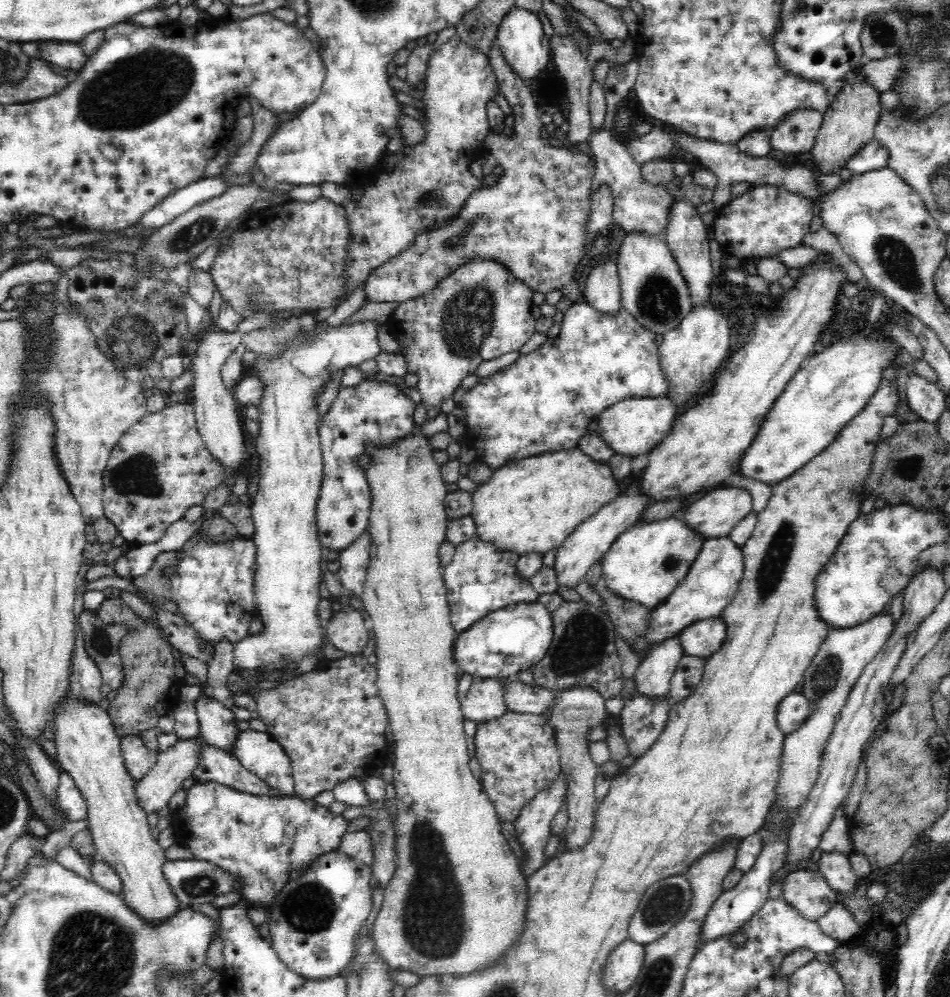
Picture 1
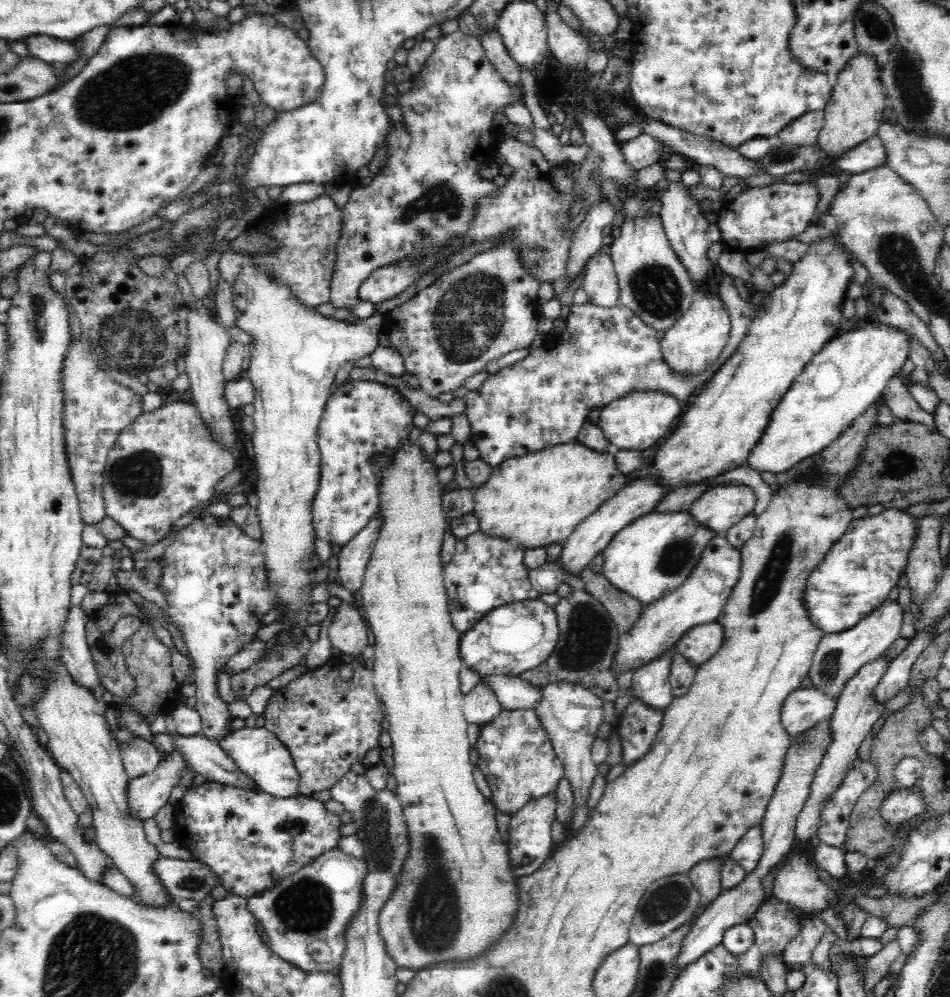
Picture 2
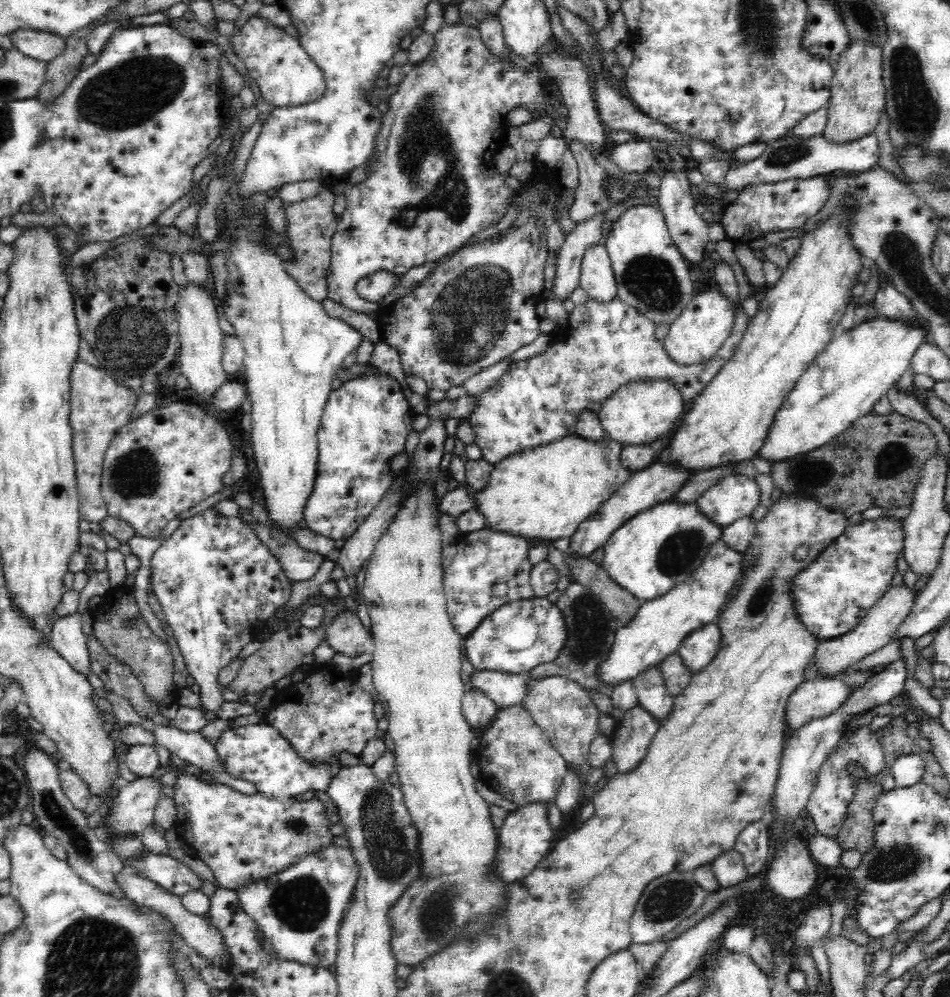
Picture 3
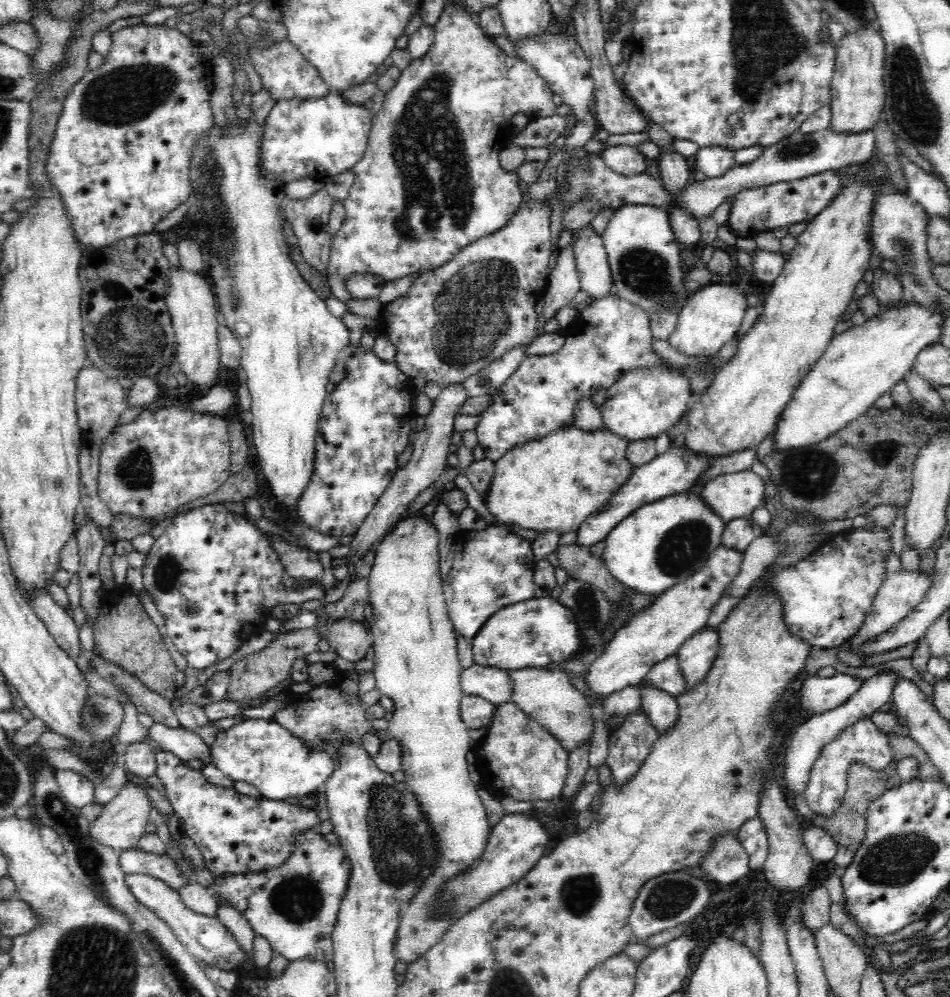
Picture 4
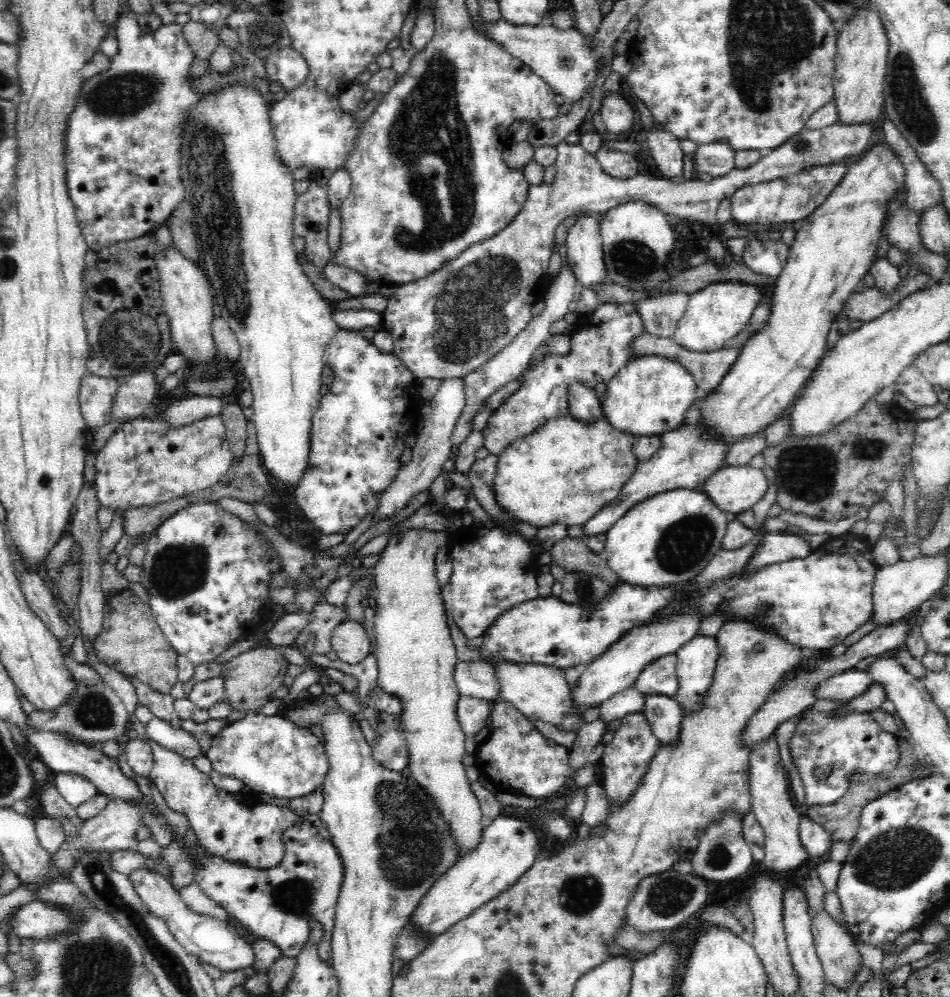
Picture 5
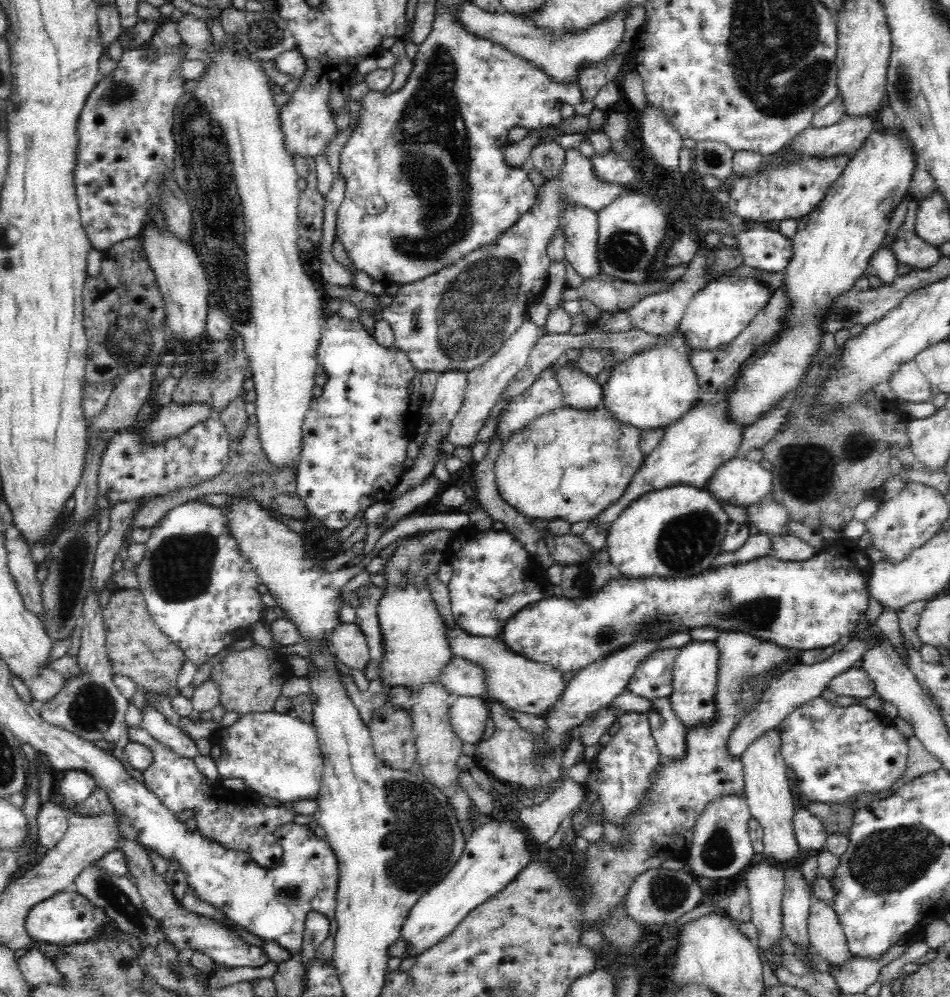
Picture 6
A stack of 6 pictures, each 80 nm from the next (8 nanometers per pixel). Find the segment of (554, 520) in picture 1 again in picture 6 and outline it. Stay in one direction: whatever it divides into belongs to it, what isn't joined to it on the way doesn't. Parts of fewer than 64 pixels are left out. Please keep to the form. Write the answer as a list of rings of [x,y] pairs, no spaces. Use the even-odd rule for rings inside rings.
[[[603,405],[593,411],[562,406],[540,415],[502,446],[495,464],[495,482],[504,503],[529,521],[564,520],[570,524],[596,519],[624,494],[645,459],[639,450],[640,429],[620,423]]]

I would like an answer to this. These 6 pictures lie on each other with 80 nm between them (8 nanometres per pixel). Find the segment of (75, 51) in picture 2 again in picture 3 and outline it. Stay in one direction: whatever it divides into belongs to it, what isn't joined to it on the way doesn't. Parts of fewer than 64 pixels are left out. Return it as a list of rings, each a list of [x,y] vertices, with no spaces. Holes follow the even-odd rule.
[[[20,29],[9,36],[18,51],[45,63],[54,60],[65,49],[66,44],[60,36],[27,29]]]

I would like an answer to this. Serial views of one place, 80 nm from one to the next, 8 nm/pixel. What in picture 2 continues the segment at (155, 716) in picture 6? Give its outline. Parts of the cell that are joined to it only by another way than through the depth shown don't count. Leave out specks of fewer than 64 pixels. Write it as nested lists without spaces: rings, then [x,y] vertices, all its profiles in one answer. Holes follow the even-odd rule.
[[[200,734],[191,737],[174,735],[175,750],[180,750],[190,768],[201,774],[206,781],[214,781],[250,791],[260,791],[249,776],[235,766],[216,741]]]

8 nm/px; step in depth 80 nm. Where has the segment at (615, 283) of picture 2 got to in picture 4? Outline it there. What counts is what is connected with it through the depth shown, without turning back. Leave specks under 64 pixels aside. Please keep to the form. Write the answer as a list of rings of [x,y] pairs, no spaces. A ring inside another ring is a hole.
[[[591,224],[576,232],[578,238],[573,252],[575,252],[581,289],[592,300],[616,294],[603,239],[595,234]]]

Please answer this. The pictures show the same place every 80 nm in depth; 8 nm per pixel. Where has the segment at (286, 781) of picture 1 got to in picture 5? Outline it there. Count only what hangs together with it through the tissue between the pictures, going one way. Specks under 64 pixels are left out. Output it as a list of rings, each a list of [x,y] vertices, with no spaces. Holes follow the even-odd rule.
[[[250,714],[242,720],[231,723],[213,738],[205,758],[209,758],[214,770],[232,778],[238,778],[246,786],[258,793],[266,792],[272,798],[302,798],[312,794],[323,786],[329,769],[329,760],[325,754],[325,746],[309,729],[301,729],[279,714],[275,716],[260,716]]]

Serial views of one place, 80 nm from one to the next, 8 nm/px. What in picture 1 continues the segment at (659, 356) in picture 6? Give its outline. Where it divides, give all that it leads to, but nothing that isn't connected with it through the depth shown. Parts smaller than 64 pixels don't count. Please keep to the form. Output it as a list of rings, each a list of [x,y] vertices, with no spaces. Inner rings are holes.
[[[667,396],[632,397],[609,406],[597,418],[598,436],[615,454],[631,458],[649,454],[665,440],[679,409]]]

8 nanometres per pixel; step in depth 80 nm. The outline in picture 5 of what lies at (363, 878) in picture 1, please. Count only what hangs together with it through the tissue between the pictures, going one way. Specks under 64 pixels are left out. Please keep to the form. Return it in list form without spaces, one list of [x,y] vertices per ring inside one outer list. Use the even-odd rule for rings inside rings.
[[[310,821],[301,825],[292,825],[284,833],[286,855],[273,869],[257,869],[242,862],[228,861],[226,858],[212,857],[200,850],[200,856],[194,862],[196,882],[208,895],[217,902],[229,916],[237,919],[255,938],[270,940],[281,951],[282,957],[296,958],[304,952],[304,946],[310,942],[312,922],[318,921],[323,929],[323,938],[317,946],[318,957],[321,960],[331,960],[331,938],[335,926],[337,900],[344,878],[344,864],[341,863],[340,853],[331,841],[326,841],[318,832],[318,828]]]

